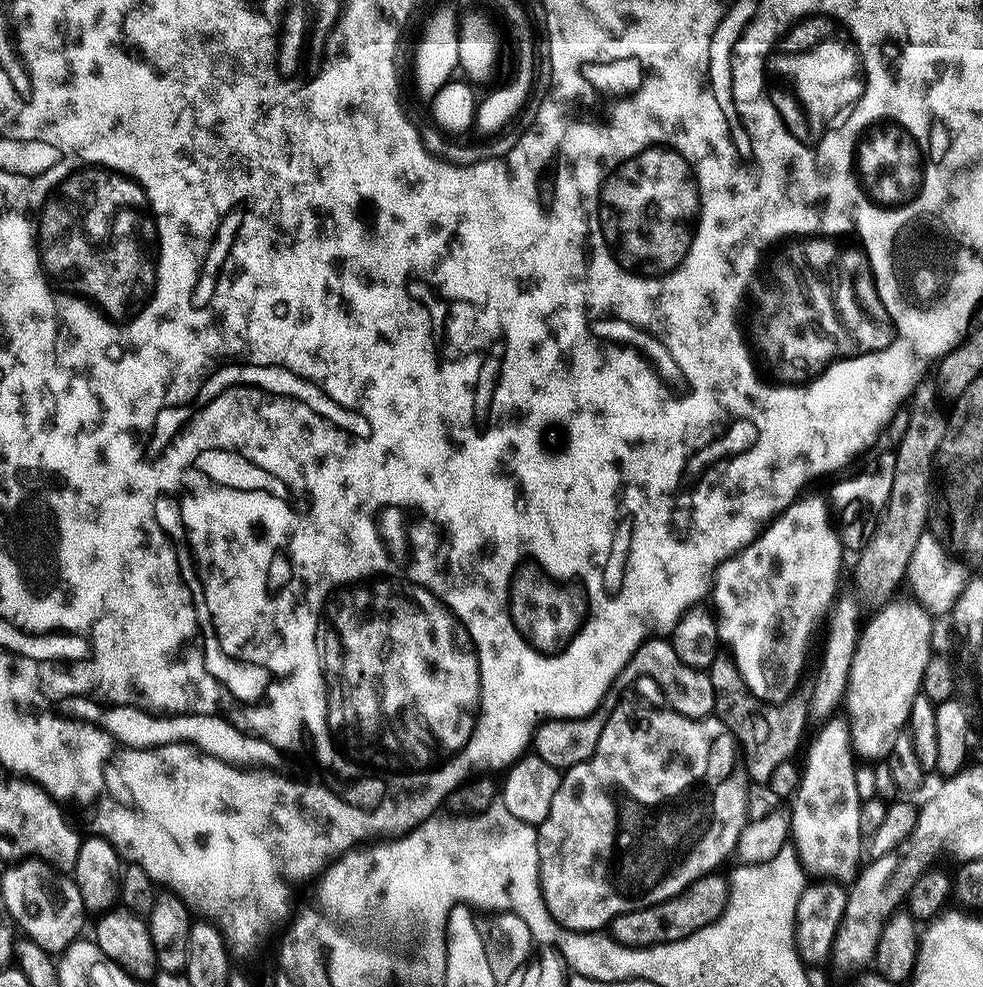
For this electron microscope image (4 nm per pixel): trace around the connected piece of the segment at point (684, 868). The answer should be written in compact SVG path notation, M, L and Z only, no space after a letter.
M621 699L620 704L610 714L610 718L606 722L606 726L602 730L602 738L598 738L598 746L594 750L594 754L589 760L584 760L578 766L567 769L560 777L560 785L558 786L558 794L554 794L554 802L550 802L550 814L546 814L546 818L538 826L536 837L538 838L538 862L540 863L540 893L546 902L546 906L550 910L552 917L557 920L564 928L569 928L571 932L596 932L604 930L611 925L615 916L621 916L627 912L633 912L639 908L648 908L652 904L661 904L666 898L674 898L683 888L688 888L691 884L703 881L703 876L707 872L712 872L724 859L735 853L736 844L739 842L739 836L743 832L744 825L749 822L748 819L748 790L750 781L747 772L744 770L742 757L738 751L738 741L732 735L731 727L727 723L724 724L720 720L716 720L715 715L705 716L703 720L692 720L688 716L683 716L677 712L673 712L667 706L659 706L660 708L651 708L648 704L643 704L640 700Z

